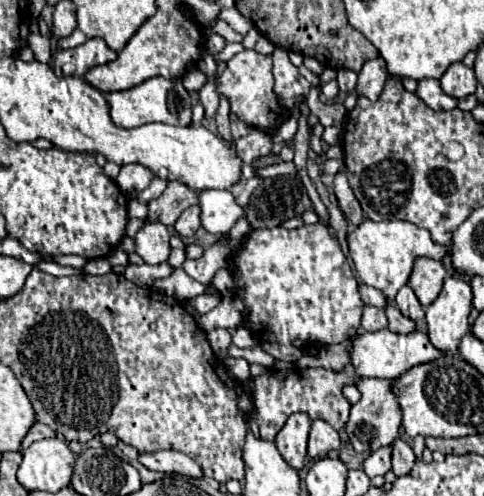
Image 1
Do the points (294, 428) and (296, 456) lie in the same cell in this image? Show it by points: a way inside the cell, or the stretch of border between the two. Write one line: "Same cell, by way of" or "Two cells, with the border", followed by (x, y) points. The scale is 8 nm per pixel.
Same cell, by way of (294, 454)

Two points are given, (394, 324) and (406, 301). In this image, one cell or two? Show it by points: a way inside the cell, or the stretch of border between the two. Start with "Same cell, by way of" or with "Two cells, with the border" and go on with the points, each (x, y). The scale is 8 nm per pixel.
Two cells, with the border (394, 302), (404, 316), (407, 316), (408, 318), (410, 318), (410, 320), (413, 320), (415, 323), (419, 324)

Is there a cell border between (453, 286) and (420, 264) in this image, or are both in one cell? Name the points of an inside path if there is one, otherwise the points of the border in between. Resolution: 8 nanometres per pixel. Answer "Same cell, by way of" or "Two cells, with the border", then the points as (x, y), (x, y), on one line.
Two cells, with the border (425, 309), (434, 302), (442, 291), (447, 275)

